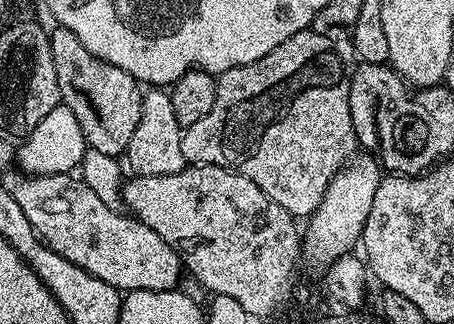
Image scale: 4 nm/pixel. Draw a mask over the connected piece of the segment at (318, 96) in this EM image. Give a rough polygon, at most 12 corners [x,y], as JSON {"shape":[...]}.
{"shape":[[352,40],[217,77],[186,162],[312,217],[359,149]]}

